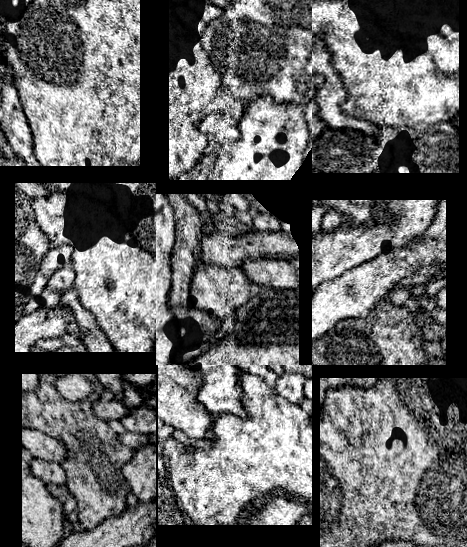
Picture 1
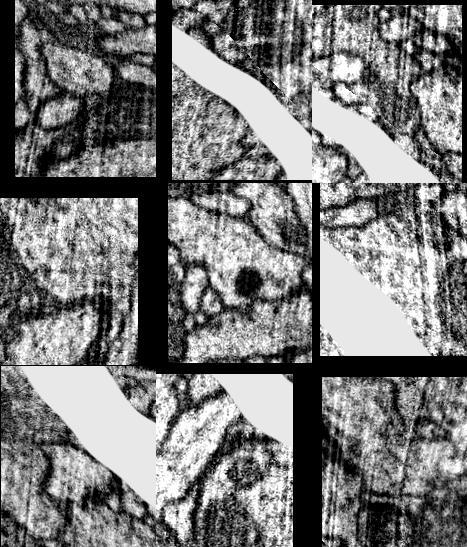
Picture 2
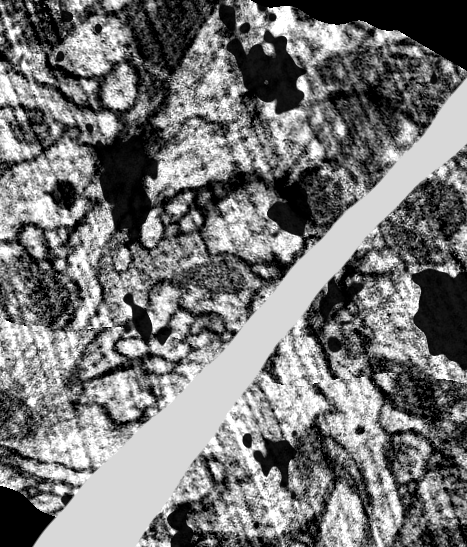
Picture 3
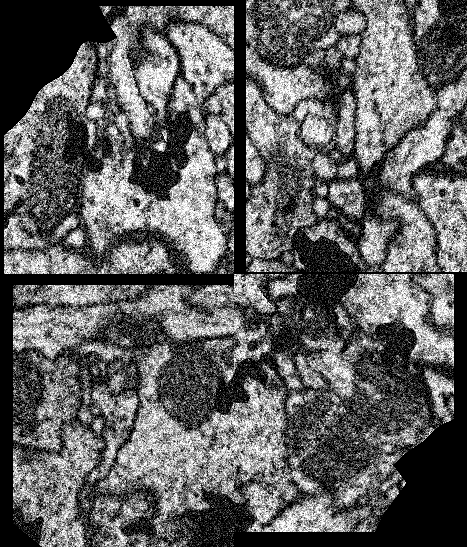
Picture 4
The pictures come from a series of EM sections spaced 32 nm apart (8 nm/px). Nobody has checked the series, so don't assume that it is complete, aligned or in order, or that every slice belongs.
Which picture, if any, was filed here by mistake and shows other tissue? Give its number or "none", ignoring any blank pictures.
none

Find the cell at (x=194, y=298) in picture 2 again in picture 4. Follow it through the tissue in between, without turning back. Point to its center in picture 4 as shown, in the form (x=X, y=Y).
(x=351, y=23)

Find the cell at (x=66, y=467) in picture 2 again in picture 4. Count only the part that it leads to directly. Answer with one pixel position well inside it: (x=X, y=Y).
(x=154, y=75)

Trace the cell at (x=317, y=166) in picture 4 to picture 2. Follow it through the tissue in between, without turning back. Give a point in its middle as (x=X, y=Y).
(x=401, y=27)

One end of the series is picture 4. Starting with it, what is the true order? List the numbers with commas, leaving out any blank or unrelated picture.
4, 1, 3, 2

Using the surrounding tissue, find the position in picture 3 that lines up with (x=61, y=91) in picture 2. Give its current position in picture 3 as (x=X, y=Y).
(x=101, y=75)

